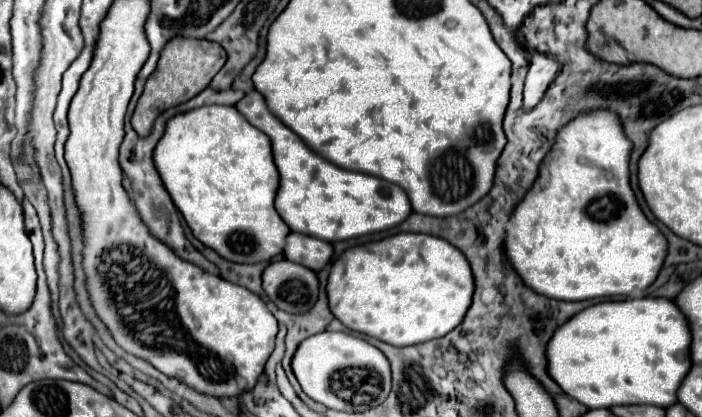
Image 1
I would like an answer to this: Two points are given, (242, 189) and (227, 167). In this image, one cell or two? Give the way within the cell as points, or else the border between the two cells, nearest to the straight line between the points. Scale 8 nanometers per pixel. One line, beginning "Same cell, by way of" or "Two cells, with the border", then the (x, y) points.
Same cell, by way of (237, 177)

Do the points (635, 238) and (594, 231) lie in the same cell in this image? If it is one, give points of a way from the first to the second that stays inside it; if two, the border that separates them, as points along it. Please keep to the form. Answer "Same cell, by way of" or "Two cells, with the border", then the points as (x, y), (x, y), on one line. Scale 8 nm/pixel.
Same cell, by way of (633, 241), (616, 232)

